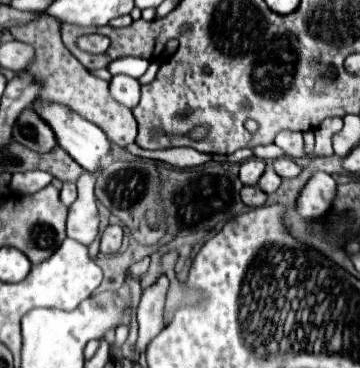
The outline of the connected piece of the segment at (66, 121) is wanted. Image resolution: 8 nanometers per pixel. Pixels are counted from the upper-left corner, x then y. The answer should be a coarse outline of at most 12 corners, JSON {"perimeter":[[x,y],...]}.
{"perimeter":[[34,105],[58,145],[100,173],[112,141],[64,105]]}

